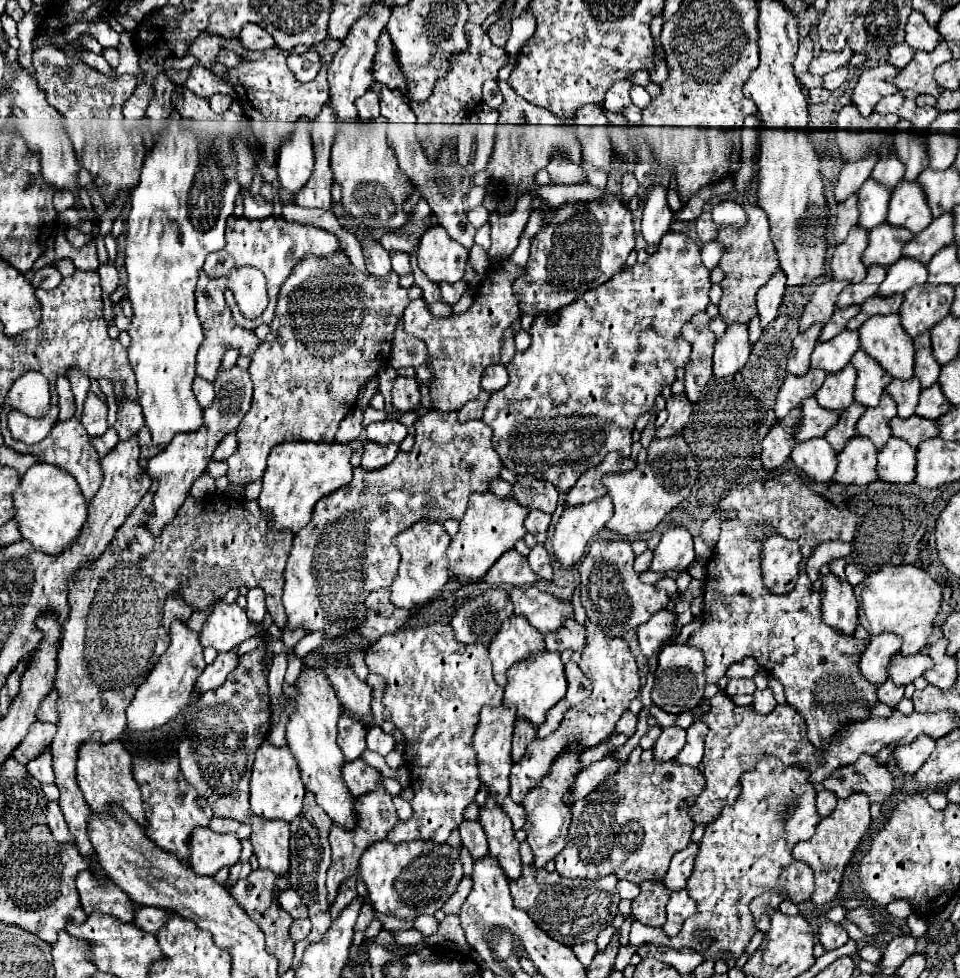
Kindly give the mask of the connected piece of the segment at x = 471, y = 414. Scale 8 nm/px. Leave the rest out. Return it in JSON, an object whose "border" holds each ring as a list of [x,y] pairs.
{"border":[[[480,390],[480,394],[478,394],[476,400],[470,400],[468,404],[464,404],[464,408],[458,410],[460,422],[468,422],[468,420],[474,420],[474,418],[482,418],[482,412],[484,412],[484,406],[486,406],[488,396],[490,396],[490,392]]]}

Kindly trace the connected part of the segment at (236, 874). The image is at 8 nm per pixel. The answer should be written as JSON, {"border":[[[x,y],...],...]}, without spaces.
{"border":[[[242,862],[242,864],[234,864],[232,868],[230,868],[230,878],[228,878],[228,888],[230,886],[234,886],[240,878],[246,878],[246,874],[250,872],[250,864],[248,862]]]}

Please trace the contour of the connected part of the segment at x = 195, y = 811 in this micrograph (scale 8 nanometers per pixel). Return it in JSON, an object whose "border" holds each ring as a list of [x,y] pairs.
{"border":[[[152,758],[134,760],[134,778],[140,784],[144,810],[148,818],[146,834],[166,852],[174,852],[178,858],[188,860],[188,838],[194,826],[208,826],[212,818],[212,806],[198,796],[198,792],[184,780],[178,758],[170,758],[166,762],[158,762]]]}

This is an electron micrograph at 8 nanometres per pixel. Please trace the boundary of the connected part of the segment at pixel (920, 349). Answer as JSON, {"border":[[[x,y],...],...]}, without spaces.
{"border":[[[924,332],[914,338],[914,348],[916,348],[916,364],[914,364],[914,376],[920,380],[922,388],[928,388],[930,384],[938,382],[938,372],[940,364],[934,360],[932,354],[932,342],[930,334]]]}

